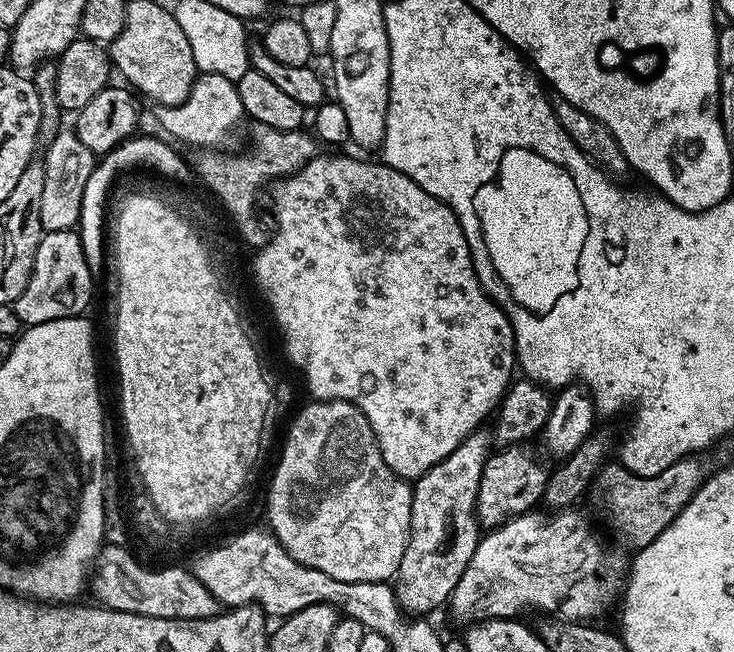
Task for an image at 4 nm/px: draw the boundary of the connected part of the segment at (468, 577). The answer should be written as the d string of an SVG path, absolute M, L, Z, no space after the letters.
M540 510L531 512L523 512L521 516L515 516L513 520L506 521L494 529L485 531L481 535L478 546L474 550L474 558L470 558L470 566L466 566L466 570L462 574L462 578L458 578L458 586L454 586L452 591L452 599L450 601L450 609L460 620L468 620L467 622L479 622L481 620L507 620L509 618L519 617L519 612L532 612L537 608L538 611L544 612L545 617L555 618L558 620L571 620L573 622L596 622L599 616L604 616L608 612L608 607L612 603L621 599L622 593L626 587L626 577L630 571L630 560L619 547L607 548L604 540L598 533L592 529L592 524L583 516L582 513L576 512L580 510L556 510L551 514L545 514Z

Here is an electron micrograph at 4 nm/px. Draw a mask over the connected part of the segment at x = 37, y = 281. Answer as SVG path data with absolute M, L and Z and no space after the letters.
M67 228L44 232L34 254L34 266L26 282L26 290L14 305L21 325L31 326L42 322L54 322L58 318L85 315L92 300L92 275L86 266L86 254L82 254L79 231Z

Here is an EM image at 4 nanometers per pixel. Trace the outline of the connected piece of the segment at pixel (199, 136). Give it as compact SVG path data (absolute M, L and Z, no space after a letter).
M203 73L197 75L190 94L182 103L161 107L159 111L160 124L169 132L167 135L173 141L197 144L197 149L200 150L220 150L225 147L223 144L228 144L235 138L236 127L240 124L244 107L235 83L221 74Z

